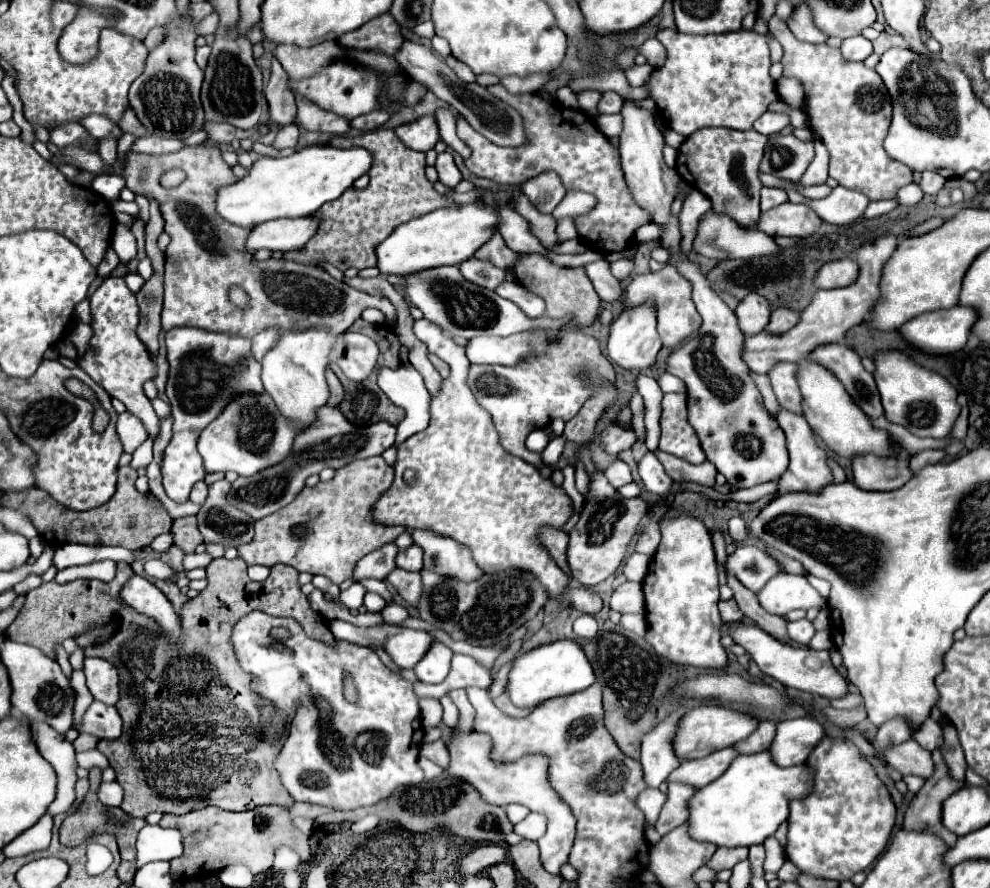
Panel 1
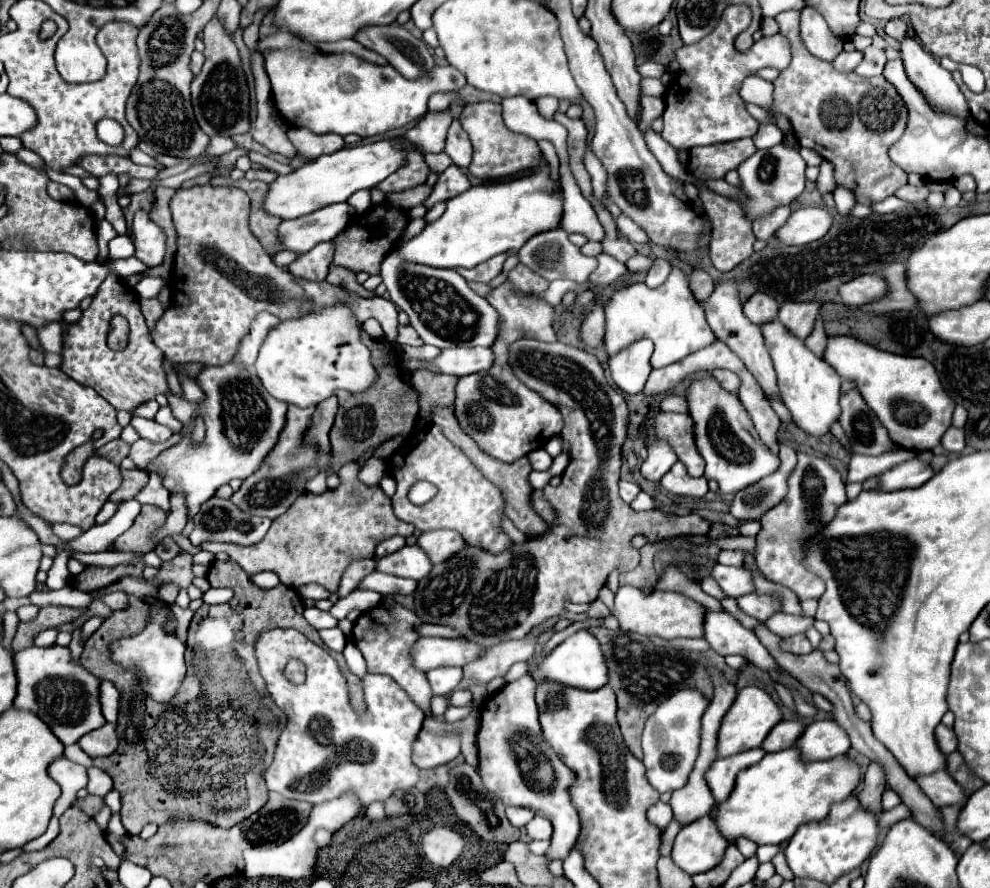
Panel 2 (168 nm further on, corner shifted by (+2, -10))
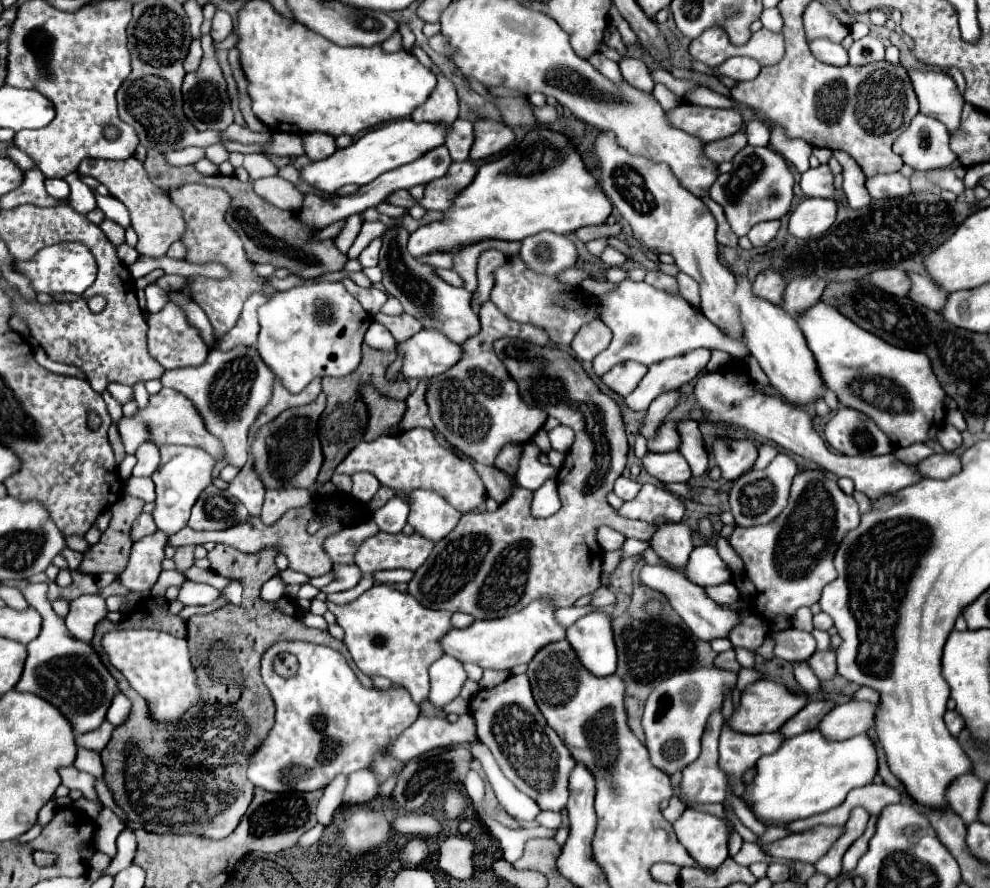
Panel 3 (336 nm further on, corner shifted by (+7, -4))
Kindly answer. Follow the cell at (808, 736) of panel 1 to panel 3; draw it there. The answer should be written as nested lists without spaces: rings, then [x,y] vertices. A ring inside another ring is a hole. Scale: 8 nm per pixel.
[[[847,701],[843,705],[837,705],[827,717],[821,719],[819,731],[827,739],[849,739],[861,733],[867,733],[867,729],[873,729],[875,725],[875,713],[877,713],[877,703],[869,701]]]

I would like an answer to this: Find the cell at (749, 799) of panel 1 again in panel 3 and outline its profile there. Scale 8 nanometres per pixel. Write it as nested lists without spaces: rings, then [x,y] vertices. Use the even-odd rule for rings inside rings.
[[[817,729],[787,739],[773,755],[757,761],[757,777],[743,795],[749,809],[763,819],[797,821],[839,807],[847,793],[855,787],[873,783],[877,775],[875,741],[867,735],[857,735],[845,741],[827,741]]]

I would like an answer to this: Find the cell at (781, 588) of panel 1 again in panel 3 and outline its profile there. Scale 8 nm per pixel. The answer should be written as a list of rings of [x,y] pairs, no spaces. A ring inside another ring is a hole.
[[[723,583],[723,585],[709,585],[705,587],[707,597],[711,597],[715,603],[735,603],[739,601],[739,589],[733,583]]]

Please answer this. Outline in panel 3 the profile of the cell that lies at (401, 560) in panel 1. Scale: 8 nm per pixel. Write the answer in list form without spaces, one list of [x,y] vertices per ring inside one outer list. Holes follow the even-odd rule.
[[[379,531],[375,537],[369,537],[365,539],[359,549],[355,551],[355,565],[361,569],[361,581],[353,587],[353,589],[347,589],[343,593],[331,593],[327,595],[327,601],[333,601],[337,605],[343,605],[343,603],[351,603],[355,601],[361,593],[365,593],[369,587],[373,587],[373,573],[375,571],[385,571],[385,569],[419,569],[425,559],[429,557],[429,553],[433,551],[435,543],[433,541],[425,541],[423,537],[419,537],[419,533],[413,533],[413,535],[405,535],[405,533],[397,533],[397,535],[391,535],[391,533],[385,533],[385,531]]]

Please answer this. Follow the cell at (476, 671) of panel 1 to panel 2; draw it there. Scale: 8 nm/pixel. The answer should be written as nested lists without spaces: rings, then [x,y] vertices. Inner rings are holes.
[[[534,639],[520,641],[504,641],[496,647],[490,647],[476,663],[468,663],[464,669],[464,677],[460,687],[456,689],[472,689],[474,685],[486,685],[490,679],[498,675],[506,675],[506,671],[516,661],[528,661],[534,655]]]

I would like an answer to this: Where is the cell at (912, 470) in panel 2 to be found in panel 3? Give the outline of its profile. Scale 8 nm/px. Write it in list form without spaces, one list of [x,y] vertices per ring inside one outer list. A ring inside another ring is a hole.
[[[941,453],[941,455],[927,457],[927,461],[917,463],[917,469],[923,477],[947,479],[961,471],[961,461],[959,461],[957,453]]]

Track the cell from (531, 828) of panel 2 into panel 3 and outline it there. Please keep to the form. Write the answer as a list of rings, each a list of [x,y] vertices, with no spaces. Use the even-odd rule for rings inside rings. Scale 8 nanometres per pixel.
[[[541,811],[535,821],[543,827],[553,827],[553,829],[559,829],[561,823],[563,823],[563,815],[561,813],[555,813],[555,811]]]

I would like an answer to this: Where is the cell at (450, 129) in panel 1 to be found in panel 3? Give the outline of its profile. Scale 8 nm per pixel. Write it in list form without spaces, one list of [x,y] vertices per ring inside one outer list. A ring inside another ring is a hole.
[[[457,119],[453,123],[453,127],[451,127],[451,133],[447,135],[447,141],[445,141],[445,147],[451,153],[451,159],[453,161],[469,159],[469,151],[471,151],[473,139],[475,139],[473,137],[473,123]]]

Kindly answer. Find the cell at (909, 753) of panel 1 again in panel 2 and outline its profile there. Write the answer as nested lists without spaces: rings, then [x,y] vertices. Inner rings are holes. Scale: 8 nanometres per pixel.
[[[934,771],[932,775],[920,775],[914,777],[914,781],[918,783],[918,787],[928,795],[928,799],[936,805],[952,805],[952,803],[960,803],[960,799],[964,801],[964,791],[956,785],[956,781],[944,771]]]

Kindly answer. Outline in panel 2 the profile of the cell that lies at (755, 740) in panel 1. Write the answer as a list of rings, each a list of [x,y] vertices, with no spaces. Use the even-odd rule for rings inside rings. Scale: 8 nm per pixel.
[[[780,721],[770,733],[768,737],[762,741],[760,749],[766,753],[774,753],[774,751],[782,751],[794,745],[794,741],[800,737],[804,725],[800,721]]]

